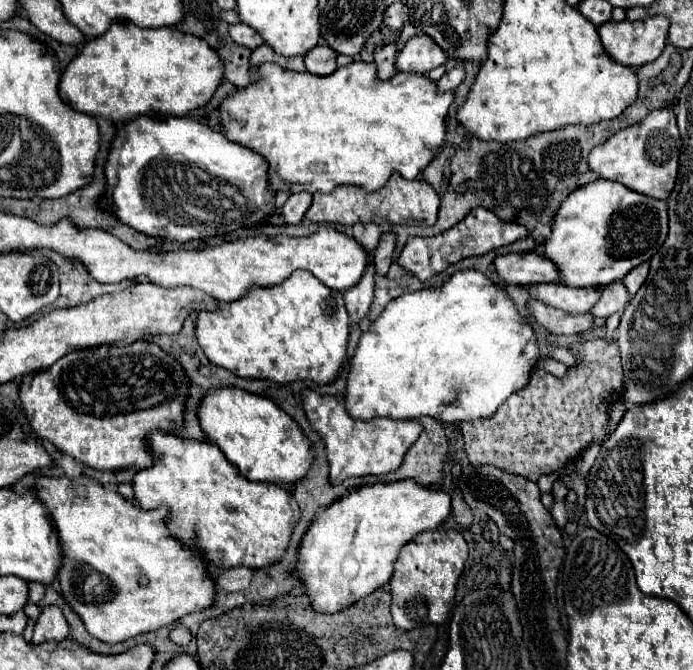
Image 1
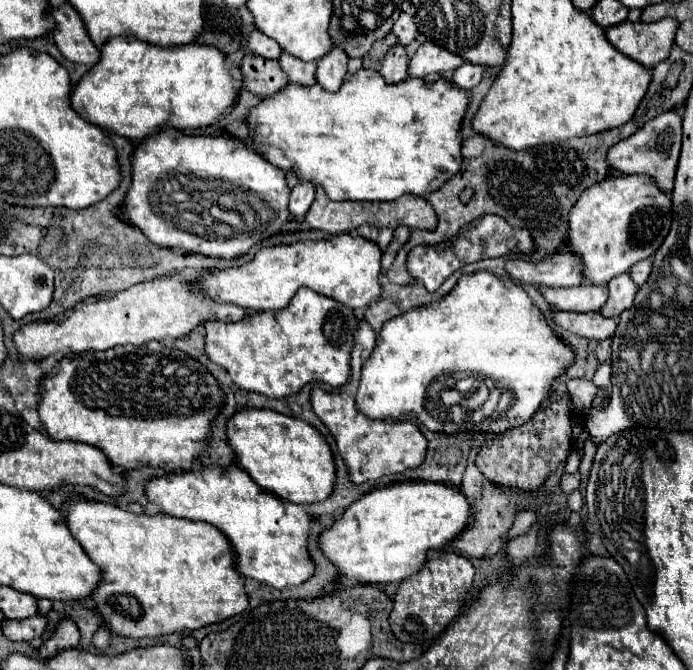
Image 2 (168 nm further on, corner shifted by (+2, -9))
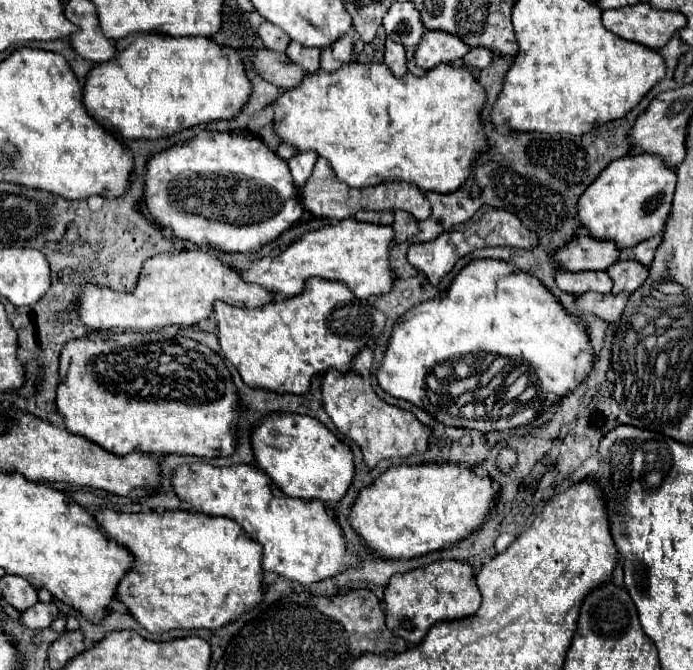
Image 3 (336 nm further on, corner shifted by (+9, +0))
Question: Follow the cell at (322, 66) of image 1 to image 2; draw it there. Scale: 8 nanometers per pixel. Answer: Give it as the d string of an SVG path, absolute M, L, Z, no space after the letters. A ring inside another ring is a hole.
M333 48L329 54L325 54L319 60L319 68L317 68L317 82L329 90L329 92L337 92L337 88L343 82L343 76L347 74L347 56L345 52L341 52L341 48Z

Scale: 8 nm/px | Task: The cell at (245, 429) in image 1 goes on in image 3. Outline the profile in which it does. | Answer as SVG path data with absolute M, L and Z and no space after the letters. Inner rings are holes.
M270 413L250 431L256 465L288 497L340 501L354 475L352 451L318 419L298 413Z

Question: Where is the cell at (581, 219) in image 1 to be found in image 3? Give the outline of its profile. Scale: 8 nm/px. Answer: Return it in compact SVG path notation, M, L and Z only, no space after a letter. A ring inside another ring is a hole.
M626 155L610 163L578 199L578 219L598 241L612 241L618 249L630 249L658 235L672 207L676 173L662 167L654 155Z

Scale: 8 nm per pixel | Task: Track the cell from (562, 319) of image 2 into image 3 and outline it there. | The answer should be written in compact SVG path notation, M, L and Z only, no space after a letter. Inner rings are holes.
M584 293L576 297L576 307L580 313L592 313L606 323L614 323L620 319L622 309L626 307L628 295L596 295L596 293Z

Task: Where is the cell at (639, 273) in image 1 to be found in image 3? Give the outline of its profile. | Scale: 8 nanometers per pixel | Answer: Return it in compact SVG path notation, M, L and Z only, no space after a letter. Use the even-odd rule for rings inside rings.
M660 235L638 243L638 247L632 249L634 259L636 259L638 263L642 263L642 265L650 265L652 259L654 259L654 251L656 251L656 247L658 247L658 241L660 241Z

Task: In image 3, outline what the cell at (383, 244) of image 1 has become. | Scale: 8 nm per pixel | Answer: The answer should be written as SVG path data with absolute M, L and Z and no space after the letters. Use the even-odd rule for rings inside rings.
M396 211L392 229L394 229L394 241L402 243L402 241L406 241L410 235L414 235L418 231L418 221L406 211Z

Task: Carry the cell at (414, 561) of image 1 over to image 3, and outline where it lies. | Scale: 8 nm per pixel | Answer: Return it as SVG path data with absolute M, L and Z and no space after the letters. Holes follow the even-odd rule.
M434 561L422 569L398 573L390 577L384 589L386 601L386 627L410 641L420 643L428 629L438 621L452 621L474 613L480 607L480 593L474 587L474 571L464 561Z

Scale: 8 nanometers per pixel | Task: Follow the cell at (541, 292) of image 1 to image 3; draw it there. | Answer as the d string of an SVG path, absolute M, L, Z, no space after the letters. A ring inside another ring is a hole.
M556 271L554 281L556 281L558 289L572 293L572 295L582 295L588 291L610 293L610 289L612 289L612 281L606 271L580 271L580 273Z

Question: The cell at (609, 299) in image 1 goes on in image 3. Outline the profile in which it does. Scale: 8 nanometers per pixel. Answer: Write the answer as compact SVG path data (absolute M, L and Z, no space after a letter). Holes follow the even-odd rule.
M628 259L628 261L616 261L612 263L606 273L610 275L610 279L614 281L614 287L612 287L612 293L618 295L618 293L632 293L636 291L648 277L648 267L644 267L642 263L636 263L634 259Z

